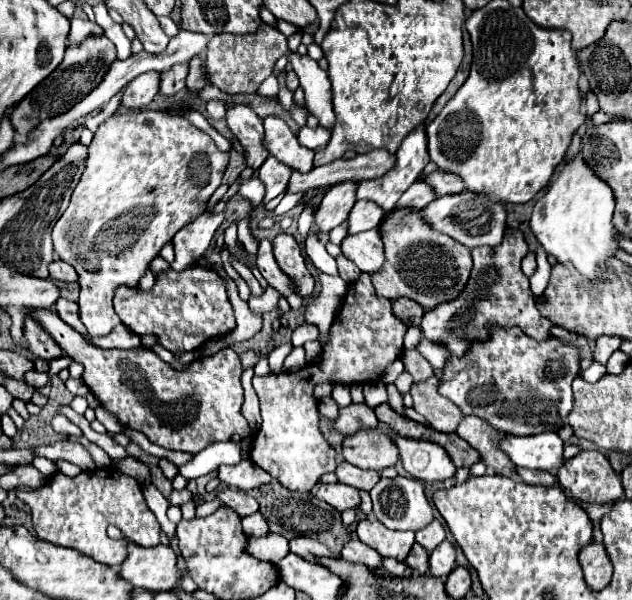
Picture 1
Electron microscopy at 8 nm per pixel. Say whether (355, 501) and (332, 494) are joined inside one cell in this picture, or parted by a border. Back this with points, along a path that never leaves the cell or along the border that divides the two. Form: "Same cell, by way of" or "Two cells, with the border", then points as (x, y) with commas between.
Same cell, by way of (345, 495)

